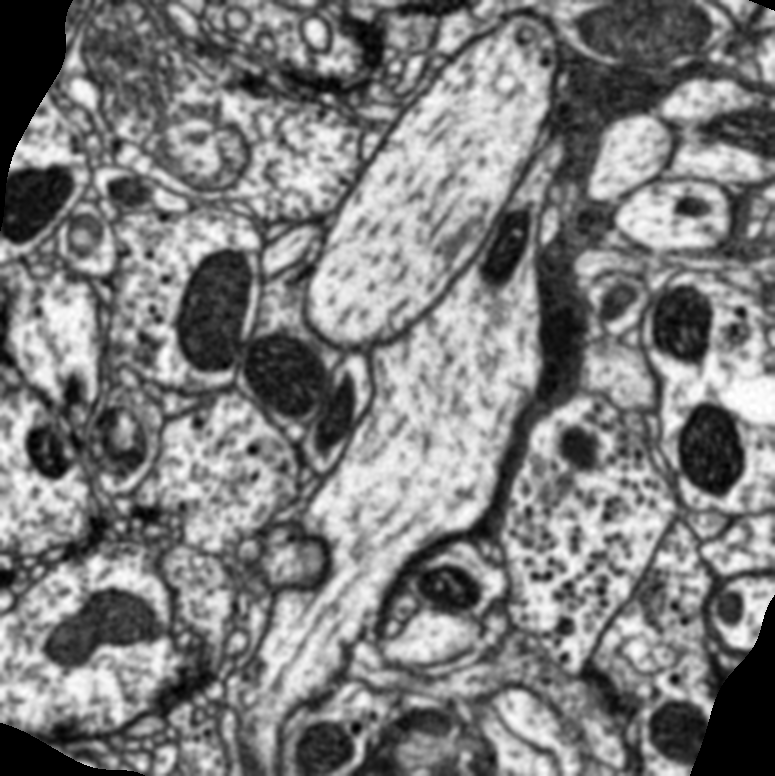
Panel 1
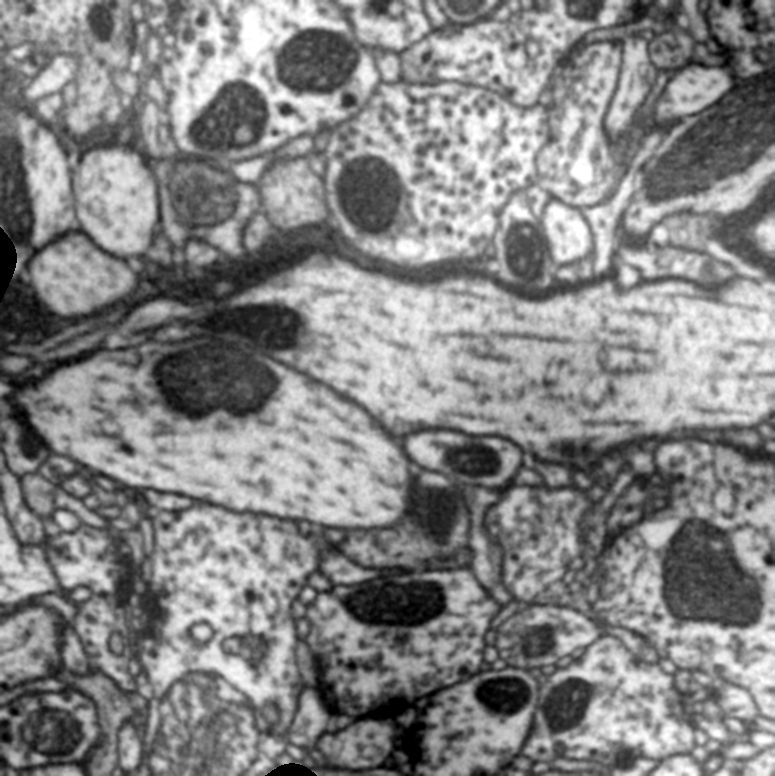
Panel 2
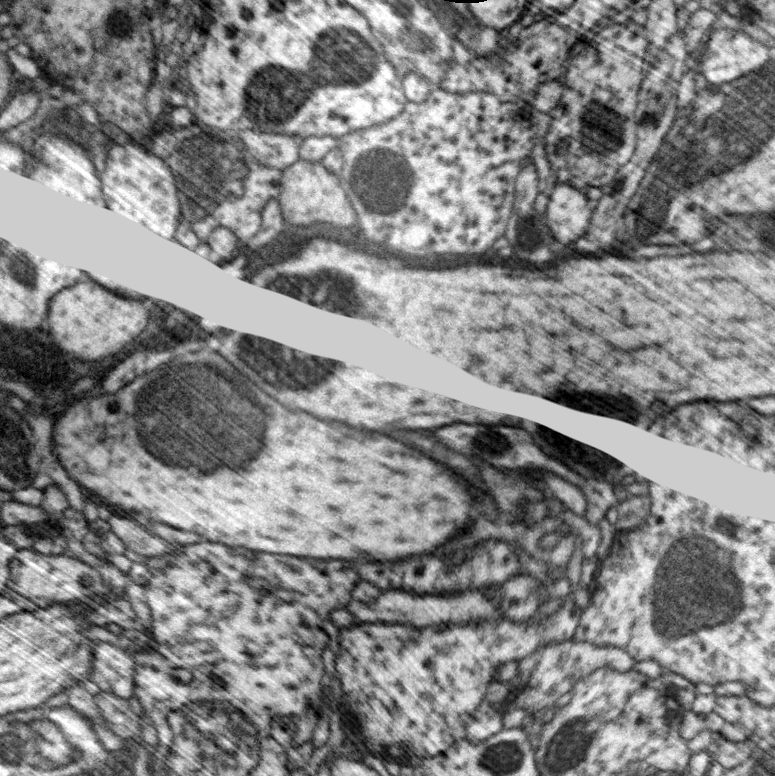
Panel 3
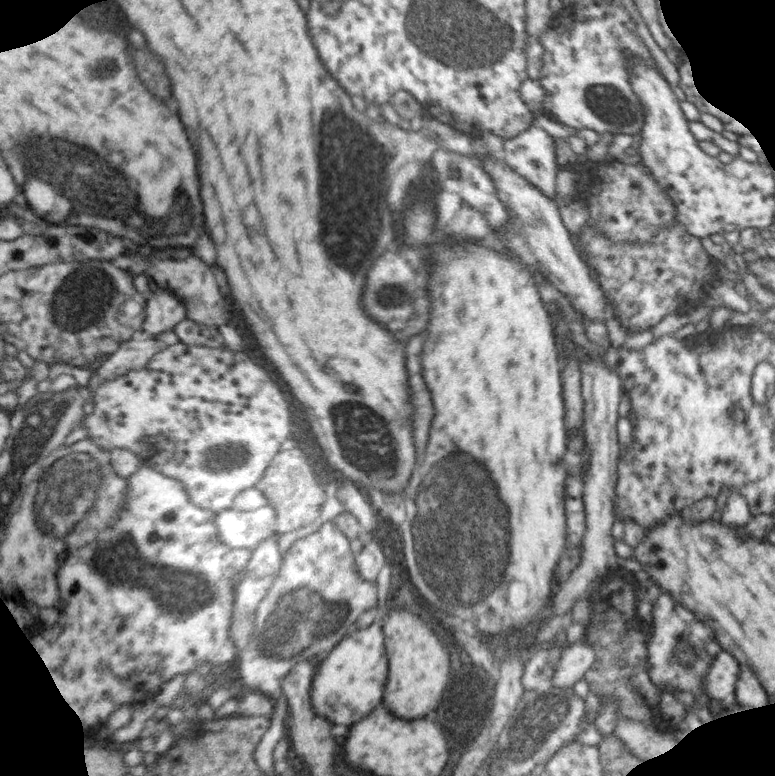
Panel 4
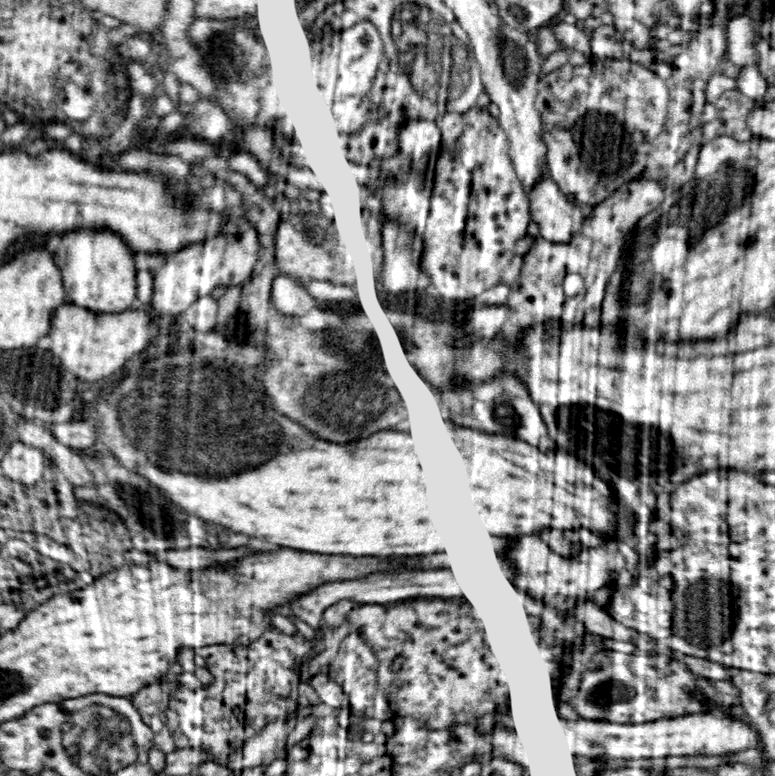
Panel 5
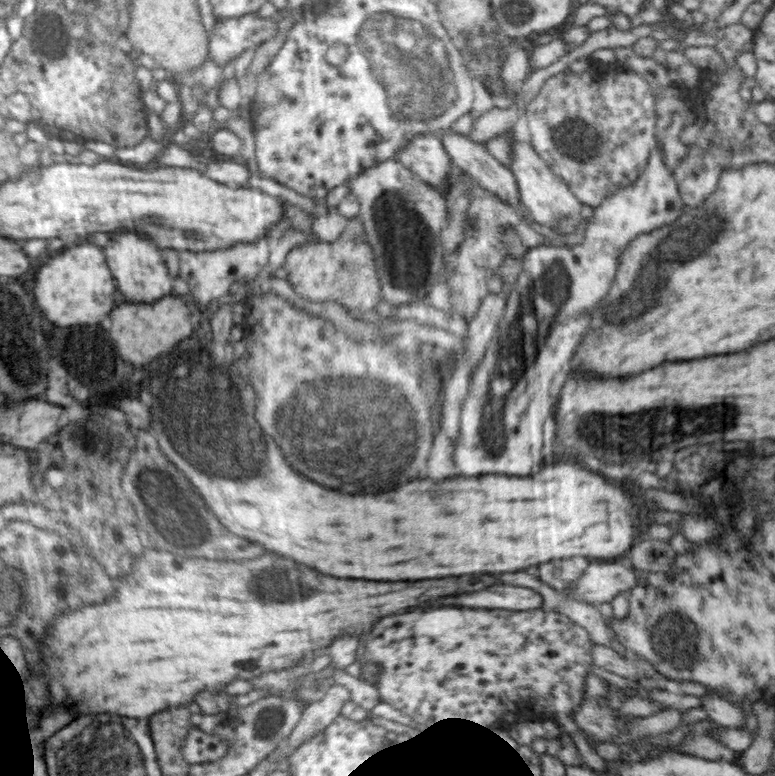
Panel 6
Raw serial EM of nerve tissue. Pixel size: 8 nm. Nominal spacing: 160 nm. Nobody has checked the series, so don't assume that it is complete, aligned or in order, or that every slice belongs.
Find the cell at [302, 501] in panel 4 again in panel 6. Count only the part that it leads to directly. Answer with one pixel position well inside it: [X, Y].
[346, 269]

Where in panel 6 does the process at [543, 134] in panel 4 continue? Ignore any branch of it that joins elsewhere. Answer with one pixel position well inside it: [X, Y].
[605, 658]

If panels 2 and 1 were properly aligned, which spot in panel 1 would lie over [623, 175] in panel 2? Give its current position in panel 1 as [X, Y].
[468, 713]

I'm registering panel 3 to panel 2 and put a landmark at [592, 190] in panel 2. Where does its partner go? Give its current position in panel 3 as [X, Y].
[610, 171]

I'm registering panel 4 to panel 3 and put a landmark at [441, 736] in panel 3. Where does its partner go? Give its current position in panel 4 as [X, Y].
[655, 229]

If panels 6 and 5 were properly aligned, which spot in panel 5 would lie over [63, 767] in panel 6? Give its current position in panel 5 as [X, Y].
[73, 743]

